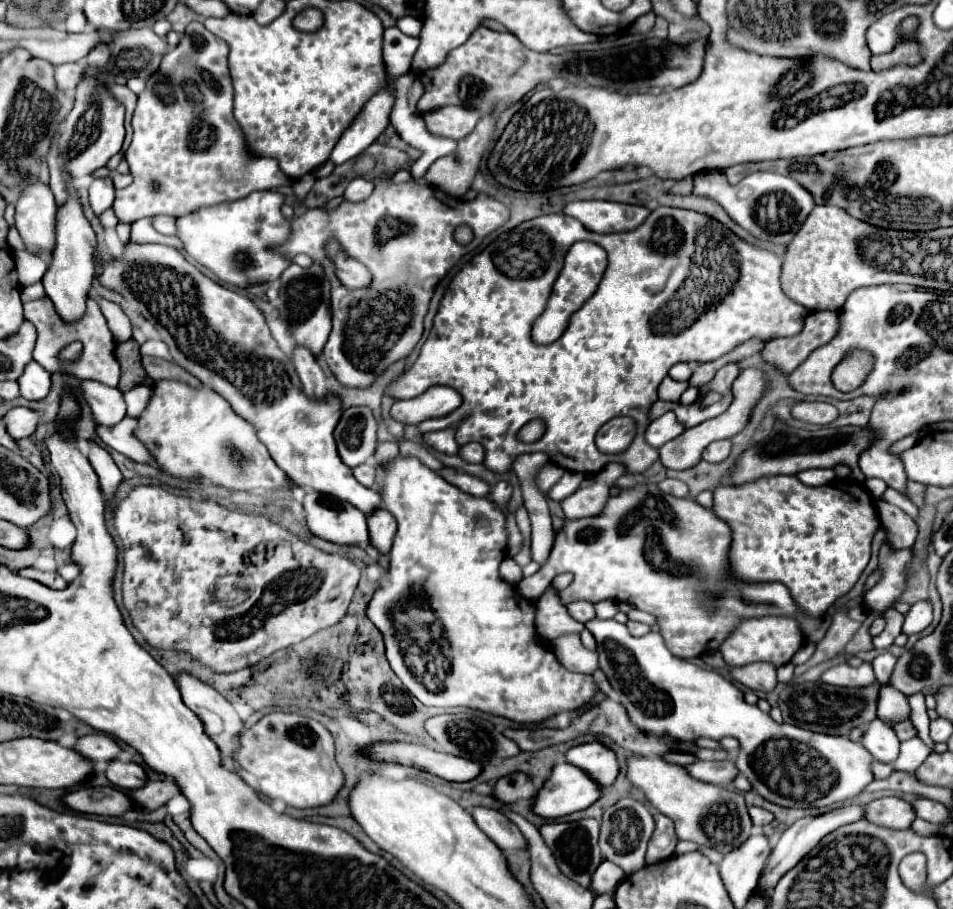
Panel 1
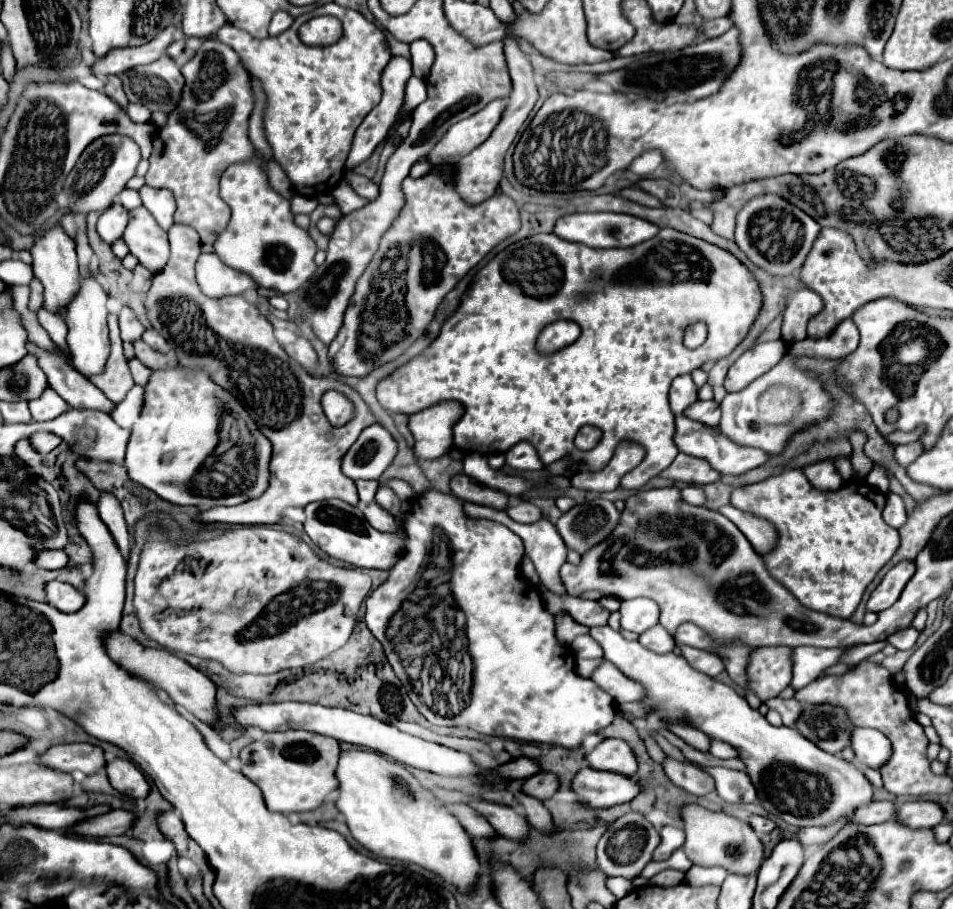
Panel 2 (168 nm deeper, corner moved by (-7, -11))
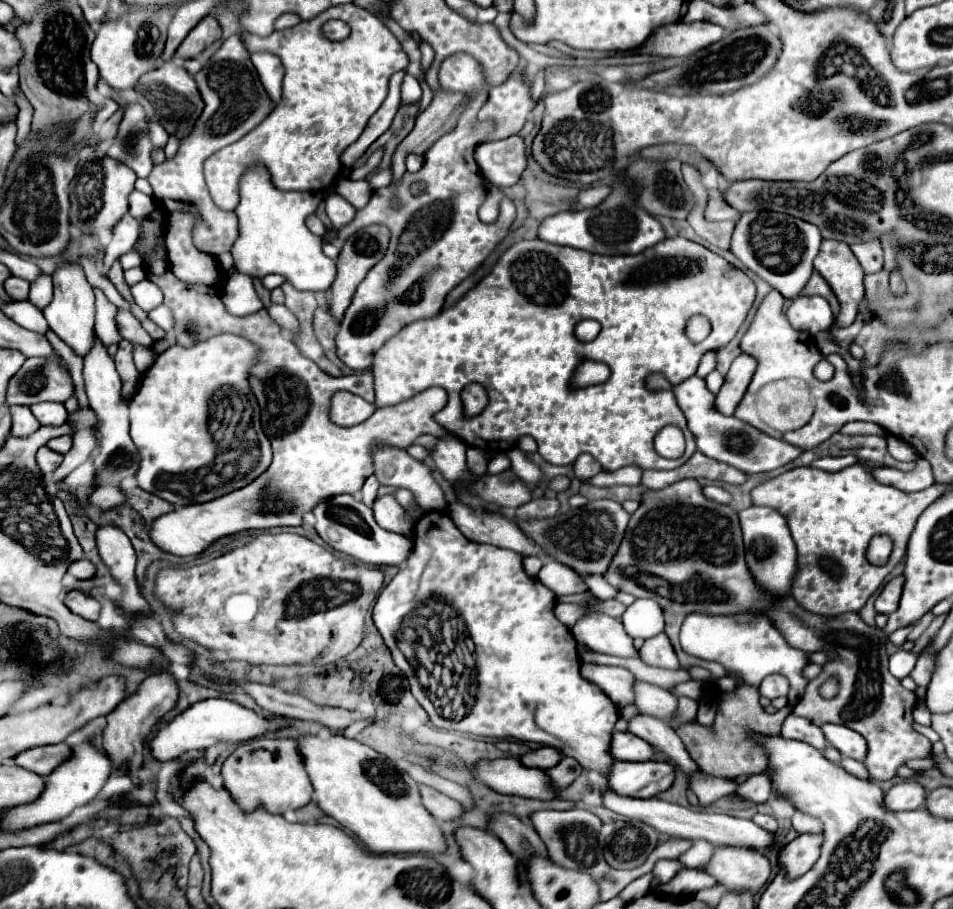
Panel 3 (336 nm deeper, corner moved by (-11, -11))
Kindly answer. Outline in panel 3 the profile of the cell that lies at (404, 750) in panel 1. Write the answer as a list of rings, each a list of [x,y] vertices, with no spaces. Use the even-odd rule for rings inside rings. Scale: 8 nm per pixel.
[[[541,747],[537,751],[529,751],[521,757],[523,765],[537,767],[537,769],[551,769],[551,765],[557,765],[561,761],[561,753],[555,747]]]

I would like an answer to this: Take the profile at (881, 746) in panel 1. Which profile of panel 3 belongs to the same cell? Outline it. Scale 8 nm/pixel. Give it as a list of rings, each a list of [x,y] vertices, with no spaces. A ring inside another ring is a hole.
[[[825,723],[821,727],[825,739],[831,743],[831,747],[835,747],[843,757],[851,757],[857,761],[863,761],[863,757],[867,755],[867,745],[863,741],[863,737],[859,737],[853,729],[847,729],[843,725],[835,725],[835,723]]]

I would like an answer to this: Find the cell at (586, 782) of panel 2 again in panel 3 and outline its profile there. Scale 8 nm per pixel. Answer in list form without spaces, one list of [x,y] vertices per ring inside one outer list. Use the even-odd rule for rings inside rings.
[[[615,761],[609,787],[627,797],[655,797],[673,785],[675,767],[669,761]]]

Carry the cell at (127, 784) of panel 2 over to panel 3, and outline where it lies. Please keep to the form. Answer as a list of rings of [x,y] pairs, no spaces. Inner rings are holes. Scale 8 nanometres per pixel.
[[[159,671],[155,675],[149,675],[133,695],[129,695],[115,711],[107,715],[107,727],[103,729],[103,751],[113,759],[115,765],[127,761],[131,771],[129,777],[131,781],[141,781],[137,771],[143,763],[143,747],[145,739],[149,737],[153,725],[157,725],[177,703],[179,699],[179,685],[173,673],[169,671]]]

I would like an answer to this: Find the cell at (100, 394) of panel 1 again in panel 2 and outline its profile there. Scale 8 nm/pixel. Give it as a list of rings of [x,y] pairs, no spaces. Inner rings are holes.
[[[27,343],[27,349],[29,353],[37,355],[39,367],[47,375],[49,387],[55,389],[71,409],[95,409],[111,415],[115,403],[107,399],[107,395],[101,393],[101,389],[95,387],[89,379],[85,379],[79,371],[69,367],[61,355],[45,353],[43,349],[37,349],[31,343]]]

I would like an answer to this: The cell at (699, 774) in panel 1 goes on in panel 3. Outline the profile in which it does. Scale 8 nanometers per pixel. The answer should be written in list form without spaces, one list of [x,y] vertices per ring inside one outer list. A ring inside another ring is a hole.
[[[639,713],[635,717],[629,719],[629,731],[641,739],[645,739],[649,745],[653,745],[657,751],[665,753],[669,757],[669,761],[683,769],[687,775],[691,775],[693,771],[697,771],[699,767],[695,765],[695,761],[689,757],[689,753],[685,751],[681,739],[677,737],[675,729],[667,723],[661,721],[653,715],[645,715]]]

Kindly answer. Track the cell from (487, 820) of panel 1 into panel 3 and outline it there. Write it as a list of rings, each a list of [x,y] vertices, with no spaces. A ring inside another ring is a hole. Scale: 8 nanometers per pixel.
[[[419,785],[419,793],[421,793],[423,807],[425,807],[435,819],[451,821],[451,819],[459,819],[459,817],[461,817],[463,807],[461,807],[455,799],[451,799],[451,797],[443,795],[443,793],[439,793],[437,789],[427,787],[427,785]]]

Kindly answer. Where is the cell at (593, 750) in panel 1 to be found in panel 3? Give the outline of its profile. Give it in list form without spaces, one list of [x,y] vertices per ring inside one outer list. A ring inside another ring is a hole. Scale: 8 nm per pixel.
[[[625,731],[625,733],[613,733],[611,753],[617,761],[649,761],[653,759],[655,749],[647,741]]]

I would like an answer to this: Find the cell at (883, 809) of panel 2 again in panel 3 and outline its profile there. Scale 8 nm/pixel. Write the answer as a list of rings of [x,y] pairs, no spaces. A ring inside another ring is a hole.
[[[907,779],[907,781],[901,781],[893,787],[897,787],[897,789],[887,791],[887,795],[885,795],[887,809],[891,809],[891,811],[913,811],[913,809],[925,807],[927,789],[921,783]]]

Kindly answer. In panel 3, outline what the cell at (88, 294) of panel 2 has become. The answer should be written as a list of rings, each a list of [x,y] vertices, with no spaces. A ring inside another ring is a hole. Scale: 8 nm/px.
[[[99,339],[95,341],[95,353],[91,353],[91,357],[85,357],[83,377],[85,377],[89,405],[99,419],[99,423],[97,423],[99,455],[93,461],[97,483],[95,483],[93,493],[89,495],[89,503],[101,511],[109,511],[113,507],[123,505],[123,501],[127,499],[123,489],[121,489],[121,483],[127,477],[135,477],[135,473],[139,469],[139,453],[137,453],[137,447],[133,445],[133,441],[127,433],[127,429],[129,429],[129,403],[121,395],[121,377],[115,369],[113,359],[107,355],[107,347],[103,347],[103,343]]]

